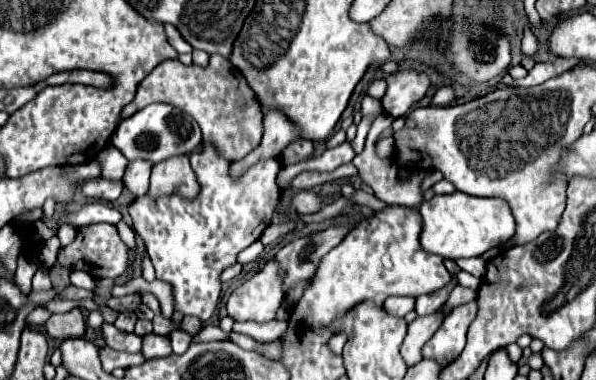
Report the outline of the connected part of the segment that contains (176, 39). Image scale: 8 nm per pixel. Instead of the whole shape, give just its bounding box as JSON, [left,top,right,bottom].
[164,25,192,55]

